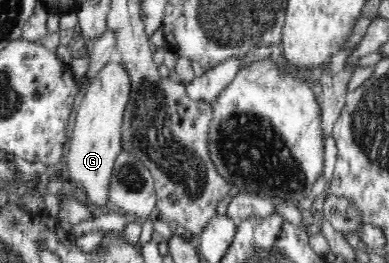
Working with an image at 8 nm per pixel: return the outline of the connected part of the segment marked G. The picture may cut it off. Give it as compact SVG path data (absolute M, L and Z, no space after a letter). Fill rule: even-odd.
M117 55L107 62L92 82L79 105L71 137L71 147L67 159L67 177L87 187L85 193L97 207L105 207L109 202L109 182L112 179L116 158L122 153L121 128L124 111L129 101L130 79L125 66Z

